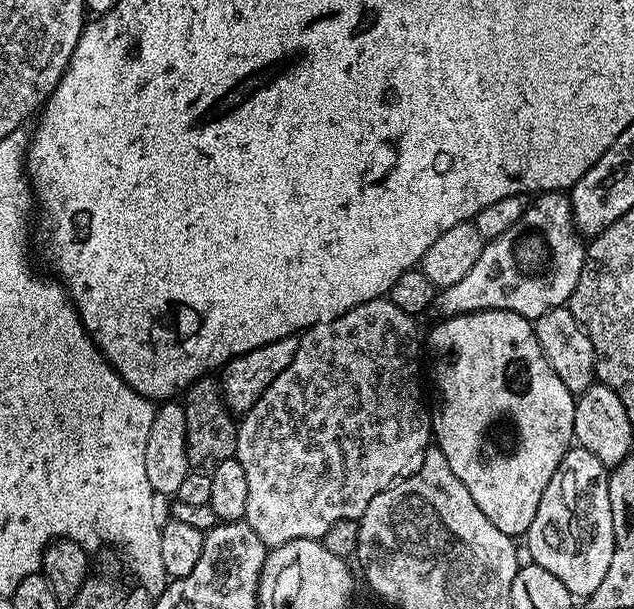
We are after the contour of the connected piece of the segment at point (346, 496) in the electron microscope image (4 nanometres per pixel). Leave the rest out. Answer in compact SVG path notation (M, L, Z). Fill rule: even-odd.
M382 296L368 302L360 302L349 312L336 318L328 318L325 322L318 322L302 331L297 344L297 356L289 360L285 372L265 388L261 400L253 404L248 414L242 415L238 423L239 435L235 459L245 468L245 477L249 484L249 501L245 507L245 521L268 548L281 544L289 544L289 540L305 540L313 538L321 540L325 532L329 532L332 524L337 520L357 520L369 508L369 500L377 496L377 492L389 489L394 482L416 474L425 460L425 452L433 442L433 414L423 403L423 386L419 383L419 350L421 354L421 330L415 327L416 319L412 315L401 312L397 304L391 302L390 297Z

